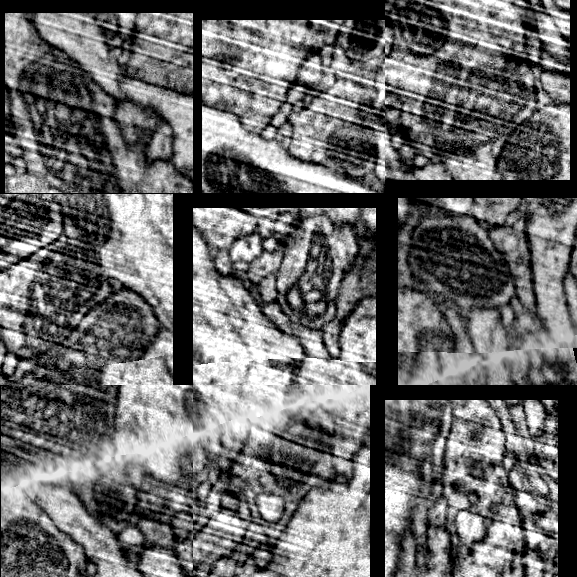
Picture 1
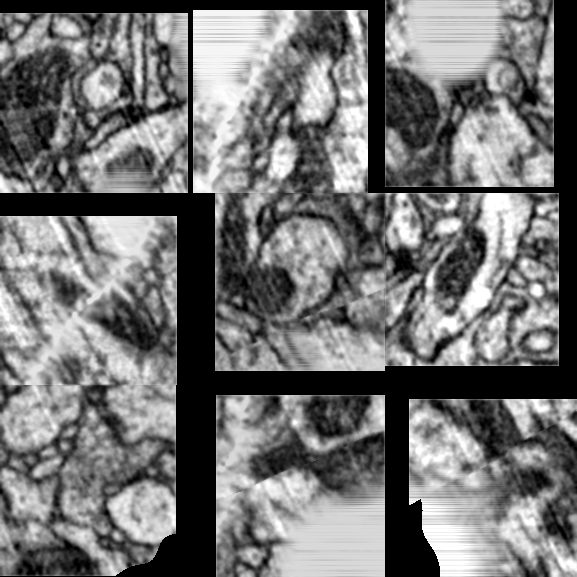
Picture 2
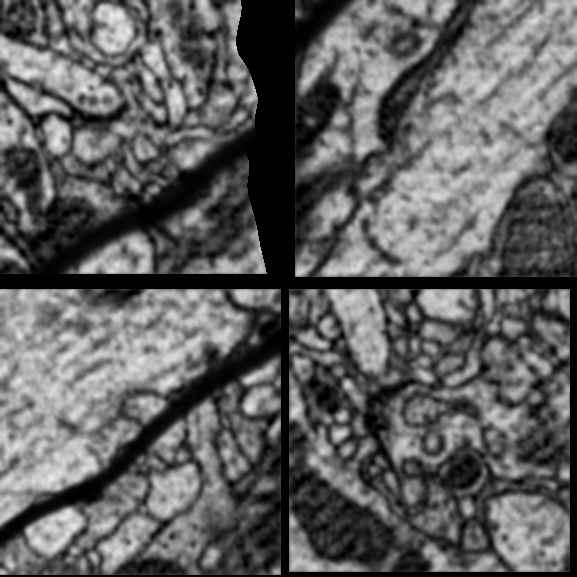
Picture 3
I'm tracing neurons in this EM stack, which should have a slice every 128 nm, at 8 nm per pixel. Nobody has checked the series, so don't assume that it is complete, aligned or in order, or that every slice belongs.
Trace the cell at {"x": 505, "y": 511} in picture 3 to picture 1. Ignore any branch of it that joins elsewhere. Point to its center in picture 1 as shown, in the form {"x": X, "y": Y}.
{"x": 405, "y": 343}

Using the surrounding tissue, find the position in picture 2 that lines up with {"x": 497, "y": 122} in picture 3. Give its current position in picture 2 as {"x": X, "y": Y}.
{"x": 506, "y": 489}

